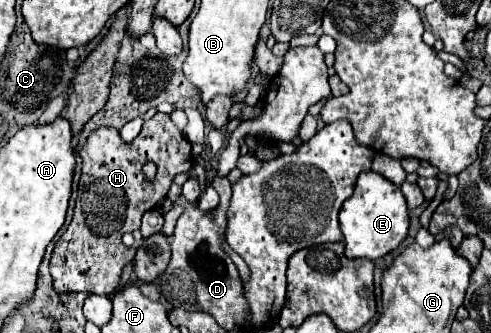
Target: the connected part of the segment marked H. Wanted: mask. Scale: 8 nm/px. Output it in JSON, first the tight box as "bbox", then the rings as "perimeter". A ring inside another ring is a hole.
{"bbox":[50,114,194,296],"perimeter":[[[156,114],[154,118],[146,120],[142,126],[142,132],[132,142],[124,142],[116,128],[98,128],[88,136],[82,148],[82,178],[78,182],[78,198],[76,198],[74,216],[68,230],[60,238],[66,244],[66,248],[54,248],[52,260],[50,260],[50,276],[54,280],[54,290],[58,294],[88,292],[88,294],[110,296],[118,288],[122,268],[128,262],[132,262],[136,254],[132,248],[126,248],[122,244],[122,236],[126,232],[138,230],[144,212],[152,210],[168,194],[172,178],[192,168],[194,162],[192,162],[190,150],[192,150],[190,142],[176,128],[170,114]],[[146,160],[152,160],[158,166],[156,182],[144,182],[142,166]]]}

